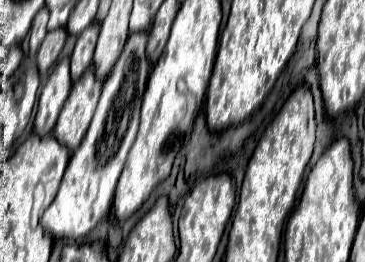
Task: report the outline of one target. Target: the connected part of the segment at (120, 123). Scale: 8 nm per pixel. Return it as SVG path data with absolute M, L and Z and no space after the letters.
M147 33L129 35L117 65L103 83L103 93L95 117L89 125L89 131L67 165L55 201L45 209L41 217L41 225L45 227L45 233L49 237L55 239L83 237L111 211L117 179L123 171L127 153L139 129L139 109L149 77L149 61L145 55L147 37L149 37Z

